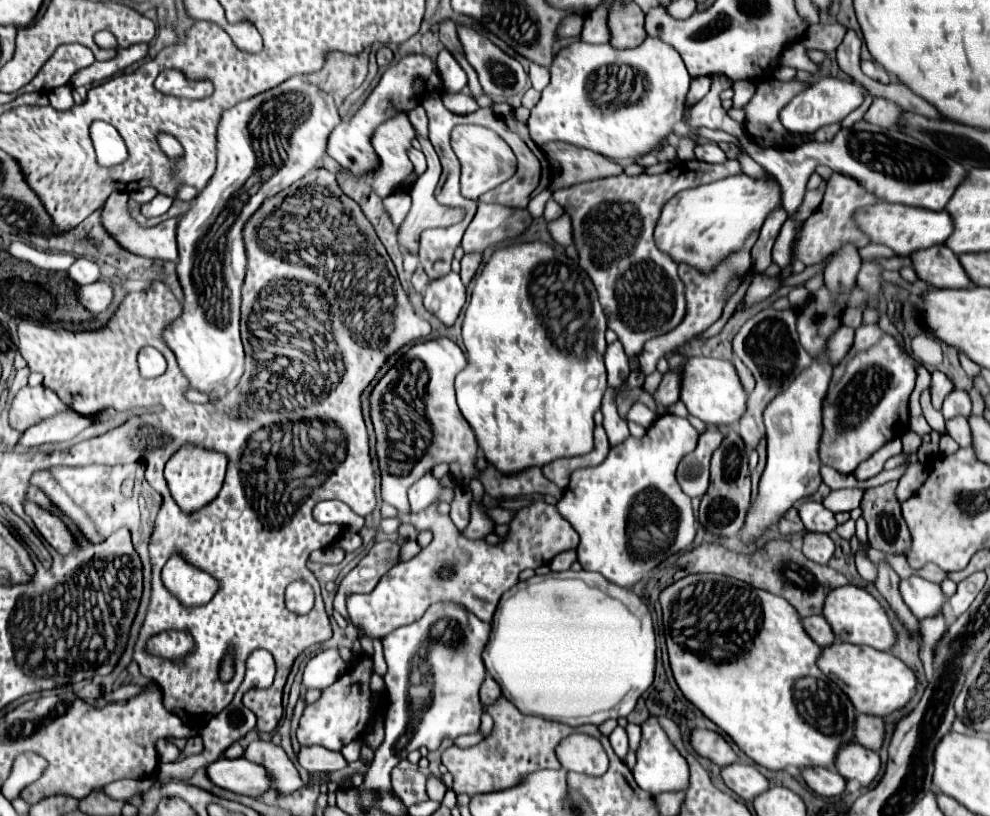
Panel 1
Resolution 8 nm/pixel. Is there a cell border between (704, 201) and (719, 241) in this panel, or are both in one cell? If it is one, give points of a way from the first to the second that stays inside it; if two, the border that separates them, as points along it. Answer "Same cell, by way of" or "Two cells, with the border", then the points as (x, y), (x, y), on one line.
Same cell, by way of (729, 228)

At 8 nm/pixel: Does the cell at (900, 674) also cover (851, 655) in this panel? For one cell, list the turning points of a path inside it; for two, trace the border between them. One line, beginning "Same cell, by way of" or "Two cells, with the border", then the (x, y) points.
Same cell, by way of (872, 676)

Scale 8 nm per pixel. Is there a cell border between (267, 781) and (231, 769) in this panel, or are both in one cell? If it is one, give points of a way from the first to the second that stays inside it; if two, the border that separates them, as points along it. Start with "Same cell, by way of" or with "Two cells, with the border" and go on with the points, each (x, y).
Same cell, by way of (249, 776)

